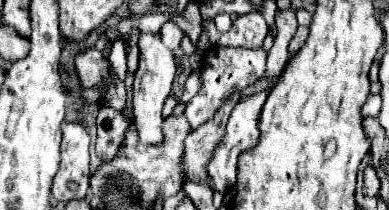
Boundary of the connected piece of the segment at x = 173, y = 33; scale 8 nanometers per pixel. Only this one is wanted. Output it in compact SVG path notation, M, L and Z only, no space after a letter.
M166 23L162 29L160 29L160 37L162 37L162 43L166 47L170 47L172 51L178 51L180 49L180 41L182 41L182 29L176 27L174 23Z

